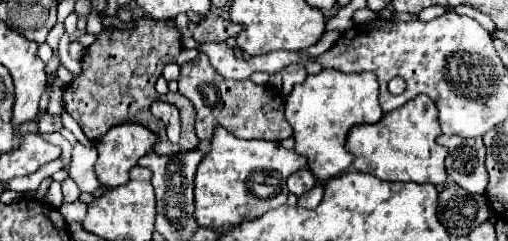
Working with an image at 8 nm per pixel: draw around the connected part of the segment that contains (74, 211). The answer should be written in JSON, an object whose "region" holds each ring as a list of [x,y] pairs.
{"region":[[[76,201],[69,205],[63,204],[60,211],[67,223],[75,221],[83,222],[87,214],[87,207],[88,204],[78,203],[78,201]]]}

